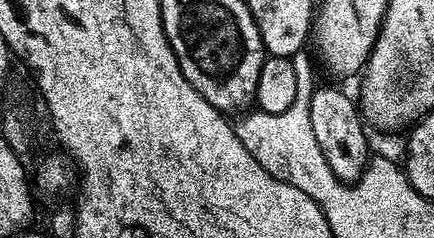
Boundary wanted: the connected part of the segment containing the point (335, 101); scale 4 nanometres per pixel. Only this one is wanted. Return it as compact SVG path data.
M324 88L313 91L310 102L310 126L312 136L318 138L318 146L322 146L322 154L334 170L334 174L342 181L355 182L360 179L370 163L368 152L368 136L364 133L365 121L355 99L352 100L344 92L336 88Z

